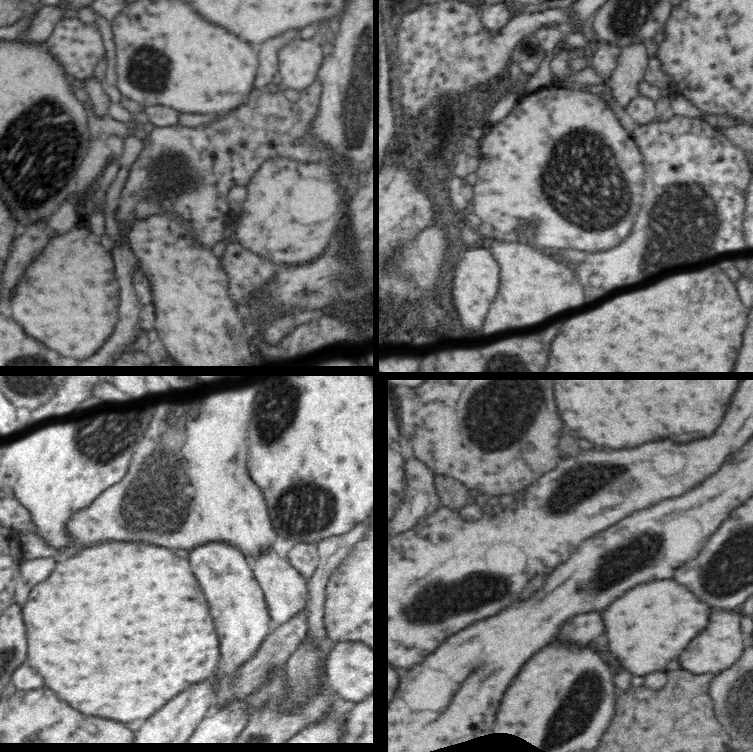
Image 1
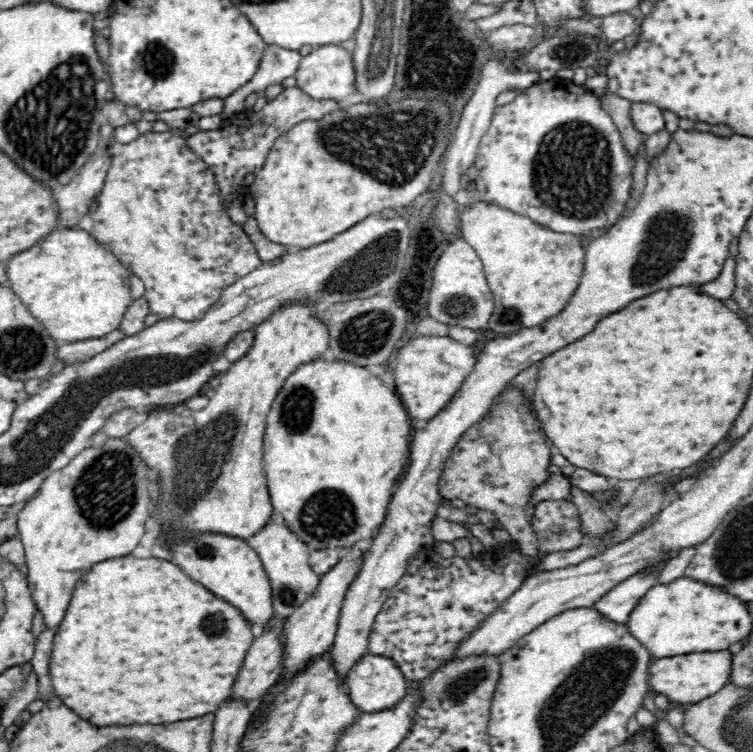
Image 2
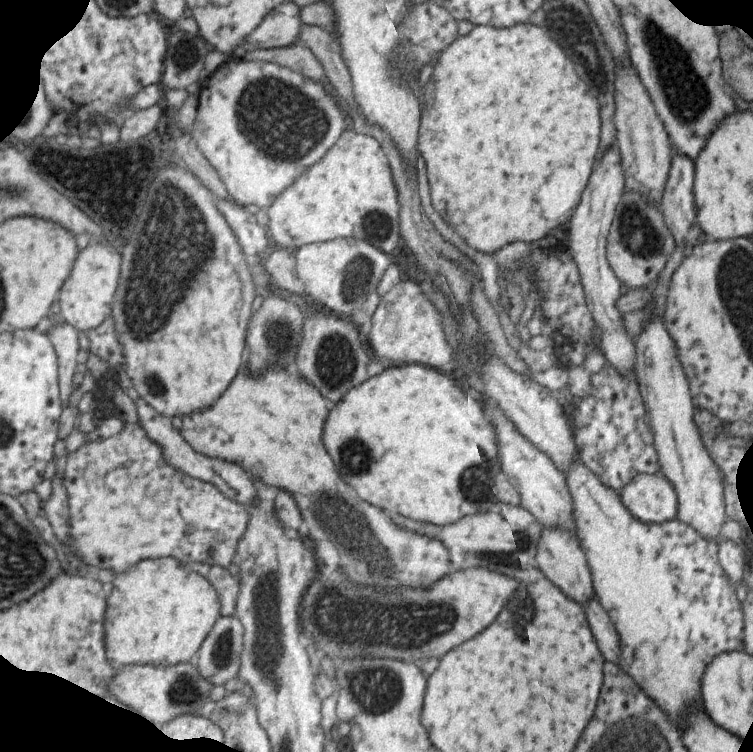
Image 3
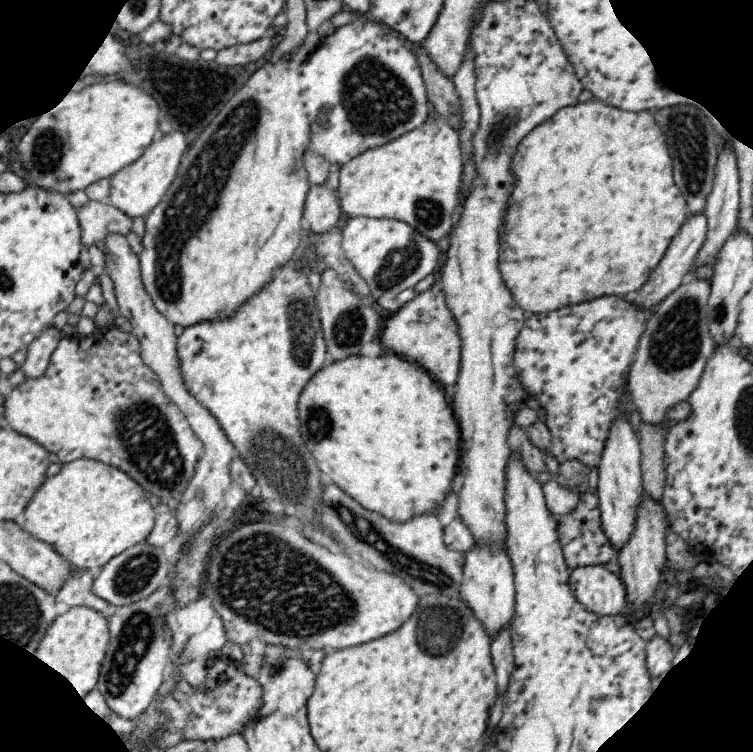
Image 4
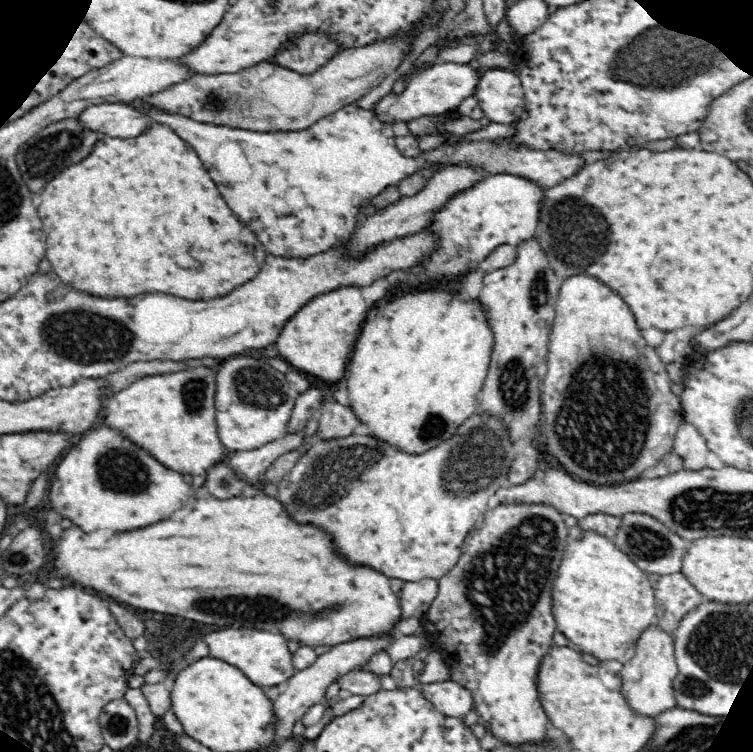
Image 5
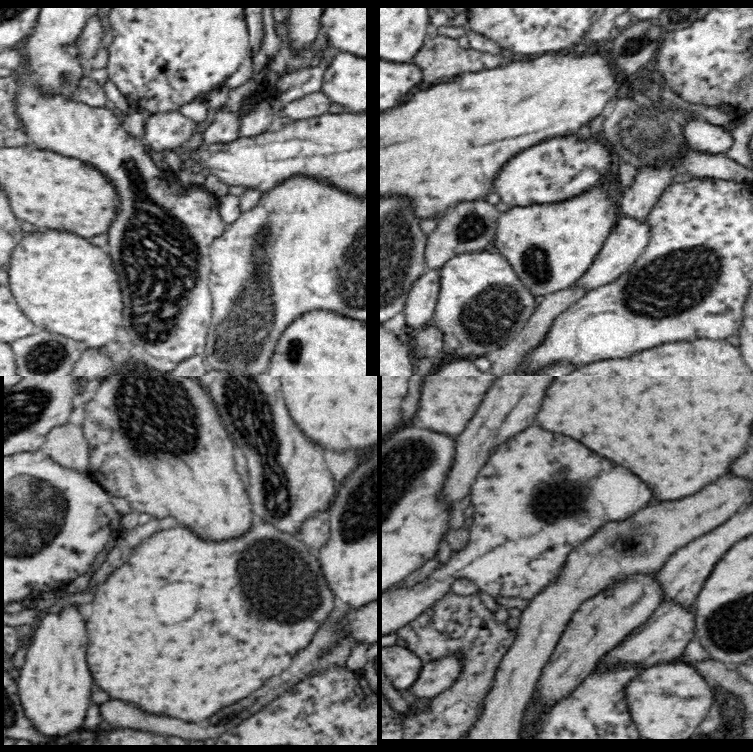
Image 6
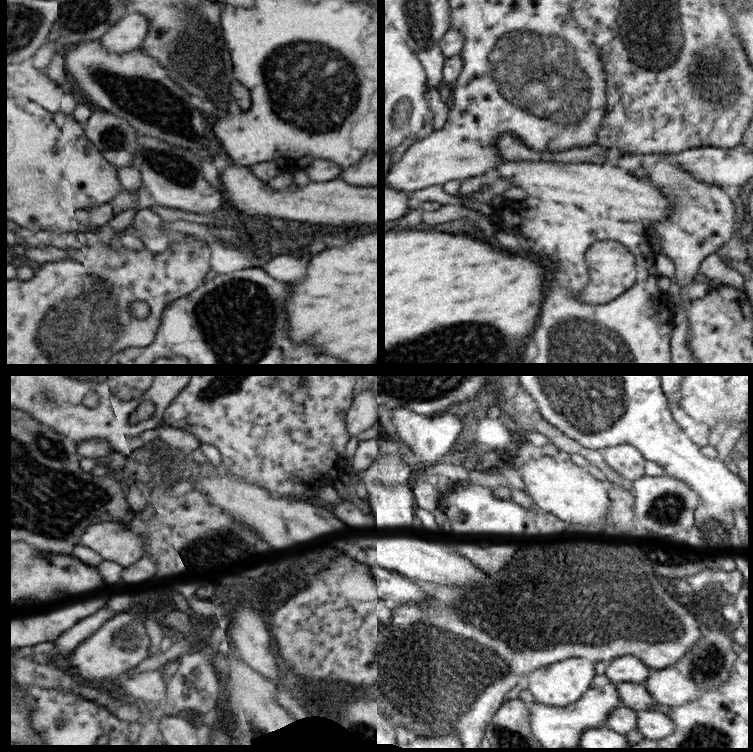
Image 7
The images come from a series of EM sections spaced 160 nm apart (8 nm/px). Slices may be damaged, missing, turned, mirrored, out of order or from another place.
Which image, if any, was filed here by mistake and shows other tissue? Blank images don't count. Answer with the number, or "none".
7

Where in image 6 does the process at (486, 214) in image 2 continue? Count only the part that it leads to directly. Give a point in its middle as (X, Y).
(551, 247)

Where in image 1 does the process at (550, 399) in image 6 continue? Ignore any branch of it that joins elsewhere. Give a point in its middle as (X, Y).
(615, 386)

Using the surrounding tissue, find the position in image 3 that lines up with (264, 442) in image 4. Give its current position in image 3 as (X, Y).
(296, 486)

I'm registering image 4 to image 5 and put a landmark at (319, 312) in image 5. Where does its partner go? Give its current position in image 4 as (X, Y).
(456, 343)

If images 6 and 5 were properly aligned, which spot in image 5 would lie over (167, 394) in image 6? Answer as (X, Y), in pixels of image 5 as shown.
(577, 451)

